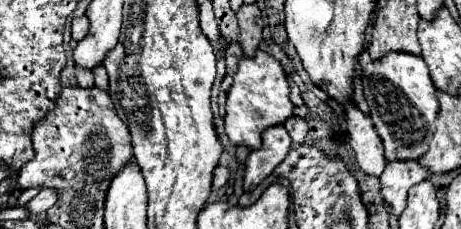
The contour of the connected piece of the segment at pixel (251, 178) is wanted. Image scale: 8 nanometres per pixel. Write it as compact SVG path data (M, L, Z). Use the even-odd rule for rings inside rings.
M284 125L268 127L262 133L262 147L250 151L246 157L246 169L244 169L244 191L256 189L256 185L270 175L278 163L288 155L290 151L290 135L284 129Z

